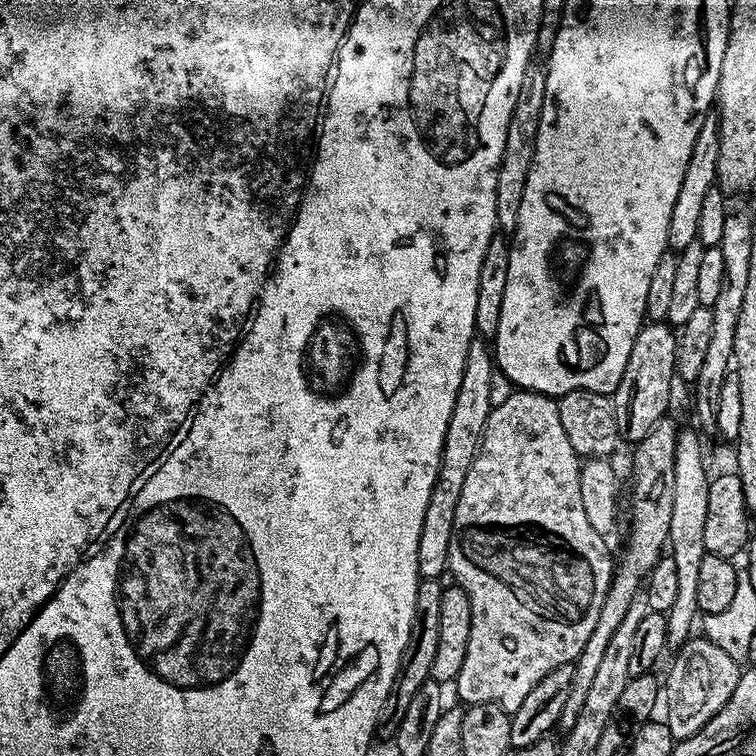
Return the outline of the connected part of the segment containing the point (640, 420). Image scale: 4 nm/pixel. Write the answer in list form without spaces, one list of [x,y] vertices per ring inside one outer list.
[[[645,322],[640,325],[634,346],[630,346],[626,370],[612,396],[620,434],[625,441],[635,442],[646,438],[646,434],[650,434],[650,430],[665,419],[670,382],[676,371],[676,337],[677,333],[667,322]]]

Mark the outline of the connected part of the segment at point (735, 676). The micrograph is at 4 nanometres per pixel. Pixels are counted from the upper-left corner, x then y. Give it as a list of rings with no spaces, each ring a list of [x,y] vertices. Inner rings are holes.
[[[703,634],[696,635],[693,635],[688,643],[680,645],[673,655],[677,656],[668,668],[668,677],[663,677],[662,680],[662,708],[668,711],[666,723],[673,741],[676,742],[698,734],[698,730],[702,730],[706,722],[710,722],[710,718],[714,718],[714,714],[718,714],[718,710],[722,710],[722,706],[730,702],[730,694],[734,694],[734,686],[738,686],[742,671],[741,665],[734,658],[730,658],[730,654],[722,650],[722,646],[714,646],[714,642],[710,642]]]

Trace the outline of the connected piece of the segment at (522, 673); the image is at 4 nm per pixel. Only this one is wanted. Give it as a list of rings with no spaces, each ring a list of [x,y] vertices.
[[[513,390],[502,406],[493,408],[488,415],[484,427],[484,436],[480,440],[480,451],[474,458],[474,466],[466,474],[466,482],[462,485],[462,495],[458,497],[458,510],[454,510],[454,530],[450,534],[450,550],[448,551],[448,572],[455,583],[470,598],[470,642],[466,645],[466,659],[462,661],[462,670],[458,670],[458,678],[454,681],[454,689],[465,701],[465,705],[497,704],[510,714],[522,706],[526,694],[550,674],[550,670],[558,670],[558,666],[576,661],[582,654],[582,646],[586,646],[586,638],[594,631],[594,622],[598,622],[598,614],[602,611],[602,602],[608,593],[614,571],[613,557],[608,557],[609,541],[590,526],[586,518],[586,509],[582,506],[582,486],[580,485],[581,457],[576,455],[574,446],[570,446],[570,438],[566,438],[566,430],[562,430],[559,403],[551,396],[543,396],[541,392]]]

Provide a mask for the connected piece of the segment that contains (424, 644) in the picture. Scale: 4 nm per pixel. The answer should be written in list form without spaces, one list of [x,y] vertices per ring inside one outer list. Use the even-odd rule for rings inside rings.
[[[421,579],[418,594],[414,598],[414,622],[410,626],[410,638],[406,642],[406,650],[400,659],[400,672],[392,683],[390,694],[384,703],[384,711],[380,713],[378,725],[379,735],[395,737],[398,726],[406,714],[406,706],[410,706],[410,698],[422,686],[422,682],[430,679],[430,665],[434,662],[434,654],[438,654],[438,621],[442,590],[445,585],[440,580]]]

